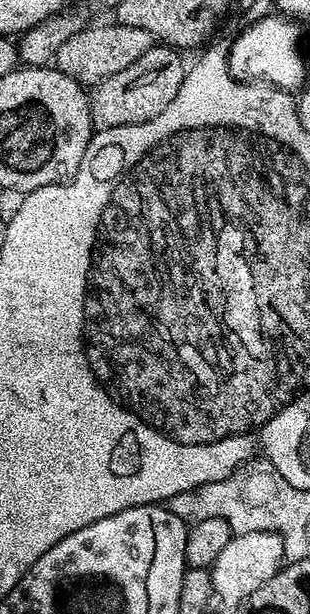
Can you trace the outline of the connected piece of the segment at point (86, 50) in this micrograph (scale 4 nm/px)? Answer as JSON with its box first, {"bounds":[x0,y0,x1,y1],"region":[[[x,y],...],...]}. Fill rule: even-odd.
{"bounds":[56,23,151,87],"region":[[[94,23],[61,44],[56,56],[56,67],[64,75],[79,81],[82,86],[93,87],[124,71],[124,67],[132,67],[132,63],[136,63],[136,59],[140,59],[140,55],[144,55],[144,51],[148,51],[151,44],[150,33],[140,27],[117,23],[111,25]]]}

